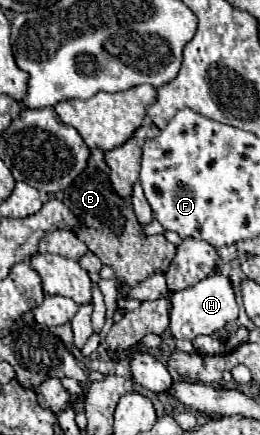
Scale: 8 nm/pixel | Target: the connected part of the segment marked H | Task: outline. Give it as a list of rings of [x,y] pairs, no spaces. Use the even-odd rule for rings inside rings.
[[[210,275],[198,285],[176,291],[170,295],[170,333],[176,339],[194,339],[198,335],[212,335],[214,331],[226,327],[238,319],[238,305],[234,299],[232,285],[222,275]]]

